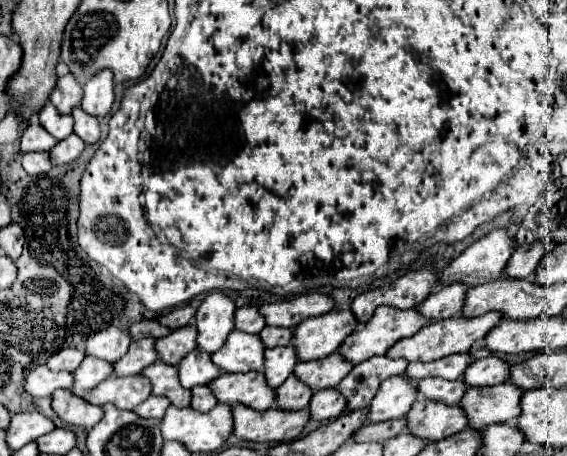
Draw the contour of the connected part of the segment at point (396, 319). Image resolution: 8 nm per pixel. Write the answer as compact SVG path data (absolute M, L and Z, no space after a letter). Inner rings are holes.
M383 305L383 307L379 307L379 309L373 313L373 317L371 317L363 327L359 327L357 331L353 331L353 333L341 343L339 353L341 353L349 363L357 365L357 363L367 361L367 359L371 359L371 357L375 357L375 355L385 355L387 349L389 349L393 343L397 343L397 341L403 339L403 337L415 335L415 333L417 333L423 325L427 325L427 323L429 323L429 321L427 321L425 317L421 317L415 309L405 309L405 311L401 311L401 309L395 309L395 307Z

